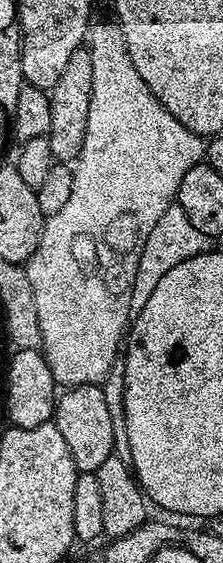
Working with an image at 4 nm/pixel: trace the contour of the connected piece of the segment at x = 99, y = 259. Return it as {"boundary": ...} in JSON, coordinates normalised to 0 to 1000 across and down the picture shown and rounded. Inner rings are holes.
{"boundary":[[[426,37],[395,55],[395,87],[413,99],[413,187],[395,190],[395,234],[377,242],[377,263],[359,263],[359,277],[327,290],[332,318],[323,320],[323,343],[287,362],[287,371],[251,377],[251,384],[202,389],[188,398],[188,417],[170,428],[161,448],[135,464],[112,467],[108,478],[126,497],[143,504],[143,526],[161,526],[161,561],[179,568],[188,613],[179,616],[206,632],[206,645],[233,661],[247,680],[265,687],[318,686],[430,686],[466,679],[484,668],[502,643],[534,632],[556,615],[556,602],[574,593],[574,581],[592,570],[578,558],[578,542],[592,528],[592,504],[610,492],[610,472],[628,464],[628,451],[646,442],[650,426],[677,417],[682,405],[735,382],[758,366],[785,364],[807,334],[807,320],[825,320],[843,298],[892,293],[924,279],[928,254],[910,240],[861,234],[700,178],[682,156],[646,149],[628,128],[610,128],[610,114],[592,114],[592,99],[574,99],[574,85],[556,78],[556,57],[529,48],[525,37]]]}

